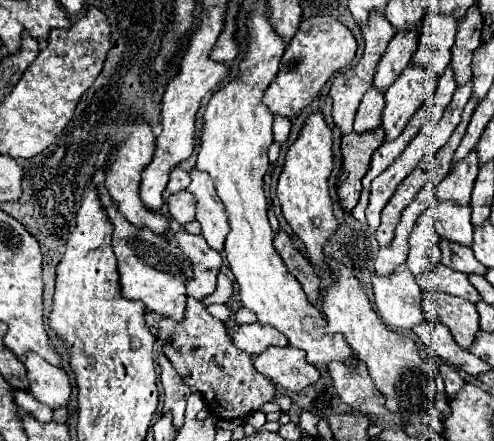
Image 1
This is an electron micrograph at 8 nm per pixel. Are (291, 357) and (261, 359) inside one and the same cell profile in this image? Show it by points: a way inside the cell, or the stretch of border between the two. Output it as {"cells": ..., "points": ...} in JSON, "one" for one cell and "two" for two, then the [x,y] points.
{"cells":"one","points":[[272,367]]}

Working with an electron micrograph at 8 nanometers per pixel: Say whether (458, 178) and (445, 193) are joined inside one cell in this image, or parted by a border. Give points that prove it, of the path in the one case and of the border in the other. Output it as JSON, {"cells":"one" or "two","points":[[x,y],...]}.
{"cells":"one","points":[[449,185]]}

